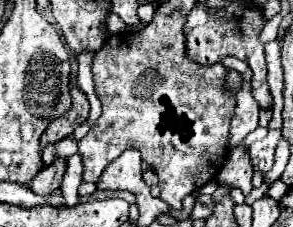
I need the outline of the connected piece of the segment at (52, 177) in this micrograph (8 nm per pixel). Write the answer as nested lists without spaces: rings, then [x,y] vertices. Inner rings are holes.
[[[55,160],[49,168],[43,168],[33,180],[29,180],[29,188],[37,194],[51,194],[53,190],[57,190],[61,186],[61,178],[65,174],[67,162],[65,160]]]

